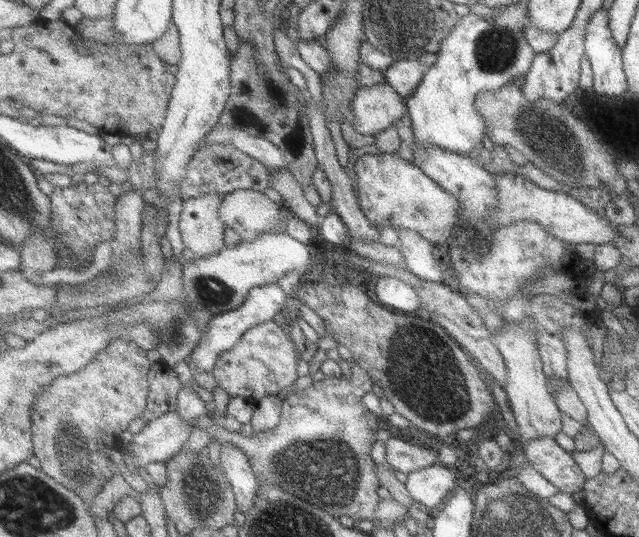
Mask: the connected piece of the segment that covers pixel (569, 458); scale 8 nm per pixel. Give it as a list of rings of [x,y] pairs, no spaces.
[[[550,437],[536,438],[536,440],[525,444],[521,449],[525,452],[527,461],[536,475],[547,478],[562,493],[570,493],[579,497],[589,478],[586,478],[586,475],[582,472],[570,451],[564,450],[554,438]]]

